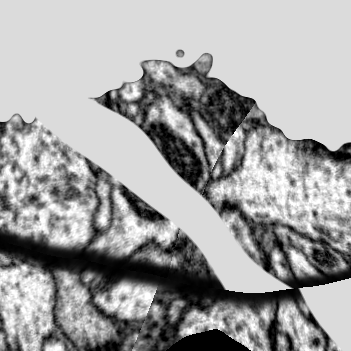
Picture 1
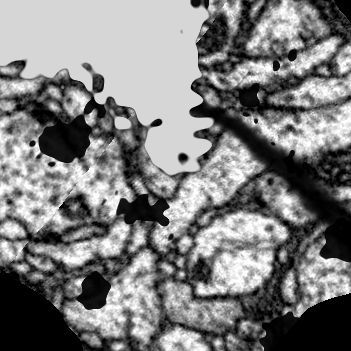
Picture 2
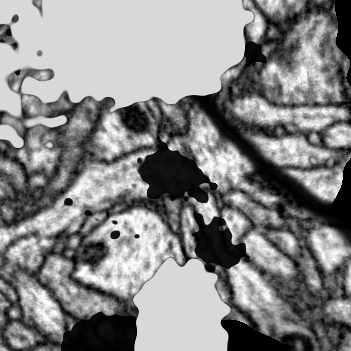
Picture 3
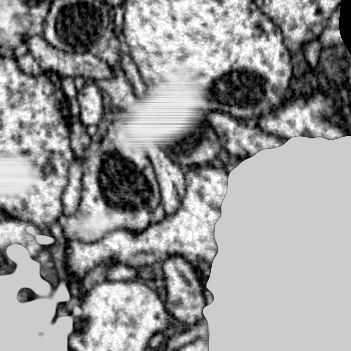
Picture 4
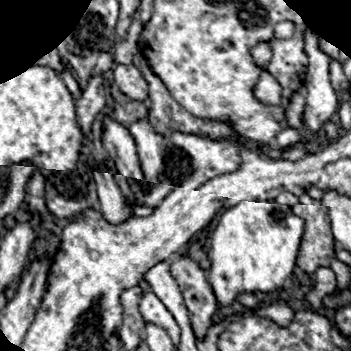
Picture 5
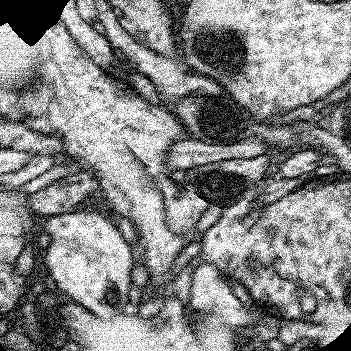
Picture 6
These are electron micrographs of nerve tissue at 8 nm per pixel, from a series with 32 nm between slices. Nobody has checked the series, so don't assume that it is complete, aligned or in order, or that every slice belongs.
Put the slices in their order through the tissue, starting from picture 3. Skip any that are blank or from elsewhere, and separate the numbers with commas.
3, 5, 2, 6, 4, 1

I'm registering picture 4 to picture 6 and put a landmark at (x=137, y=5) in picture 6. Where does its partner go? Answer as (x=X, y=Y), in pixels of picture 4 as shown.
(x=332, y=118)

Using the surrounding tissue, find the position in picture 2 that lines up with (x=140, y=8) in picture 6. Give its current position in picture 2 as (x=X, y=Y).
(x=292, y=21)

